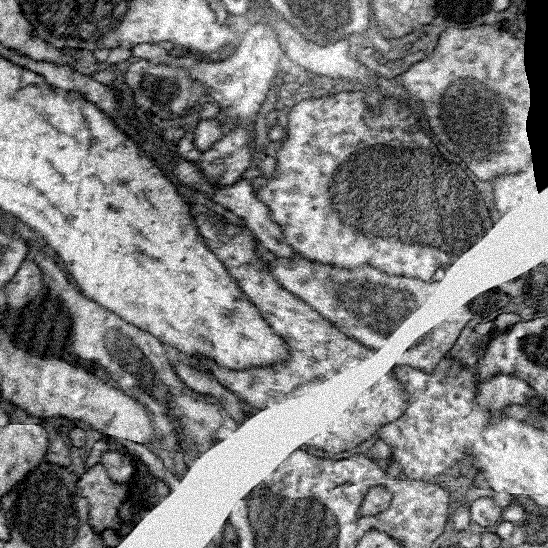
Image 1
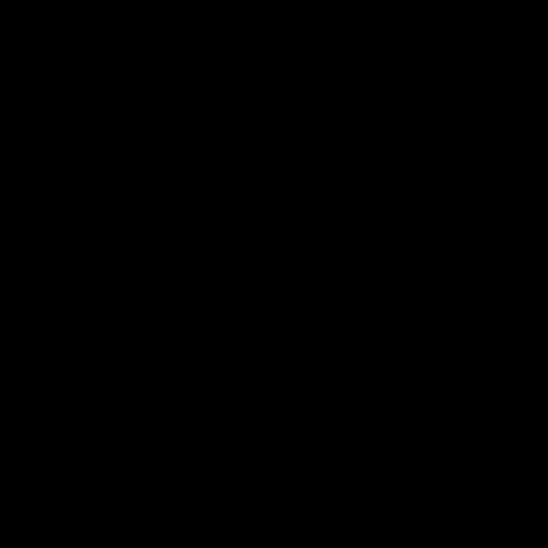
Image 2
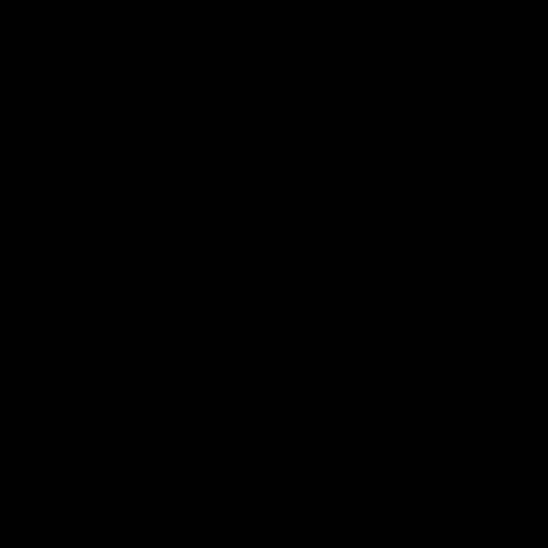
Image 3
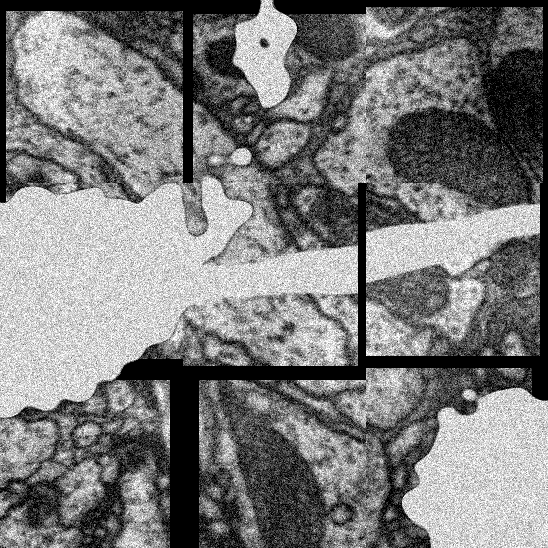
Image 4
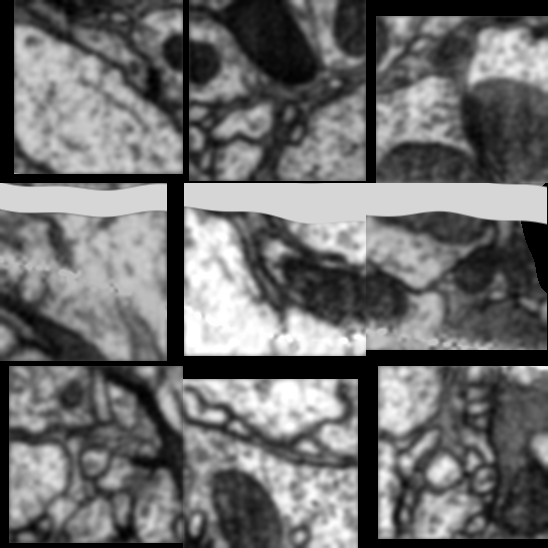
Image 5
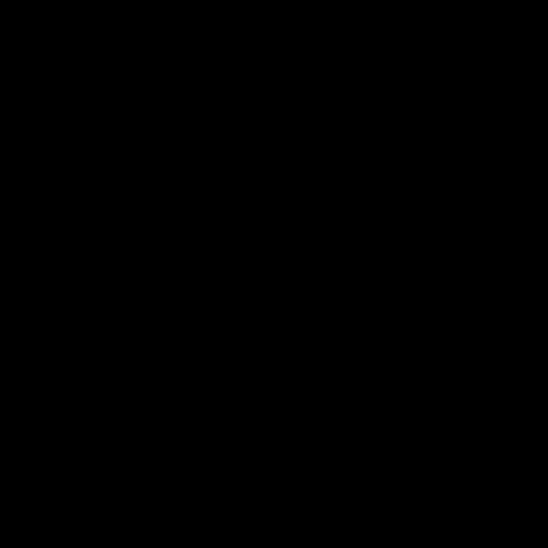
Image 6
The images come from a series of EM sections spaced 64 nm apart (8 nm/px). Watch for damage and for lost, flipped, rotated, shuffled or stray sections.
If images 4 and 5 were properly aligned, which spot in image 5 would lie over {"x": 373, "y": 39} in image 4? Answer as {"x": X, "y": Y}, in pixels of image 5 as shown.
{"x": 340, "y": 67}

